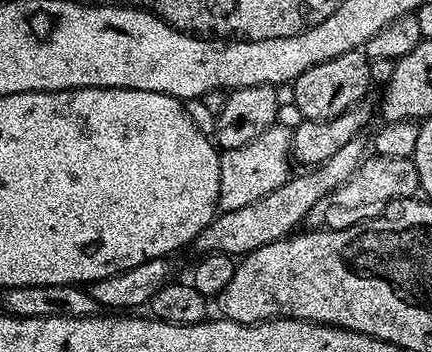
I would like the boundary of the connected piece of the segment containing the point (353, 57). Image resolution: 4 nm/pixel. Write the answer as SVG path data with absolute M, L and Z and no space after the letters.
M356 50L353 52L346 52L345 54L337 54L337 58L329 58L325 62L320 64L314 64L309 70L305 70L298 76L293 82L293 98L295 99L293 108L294 111L299 111L298 114L304 120L328 120L329 118L337 118L341 114L345 114L345 110L349 110L354 104L360 104L364 101L367 91L372 91L373 85L371 83L371 61L367 59L367 55L363 53L362 50Z

